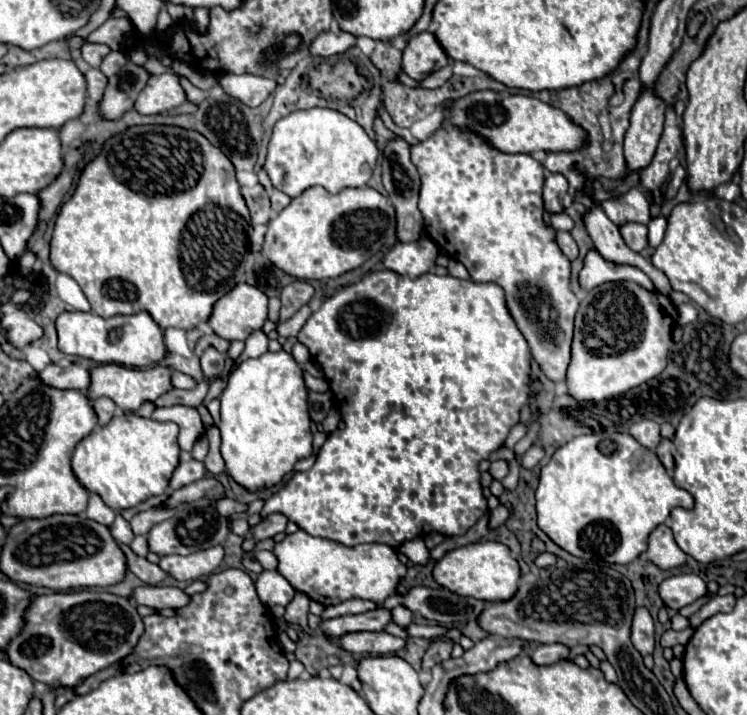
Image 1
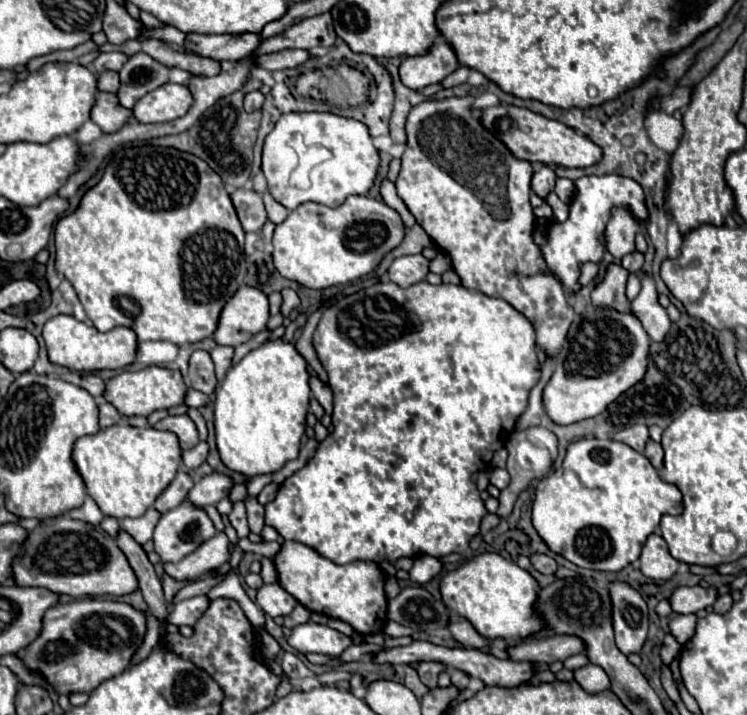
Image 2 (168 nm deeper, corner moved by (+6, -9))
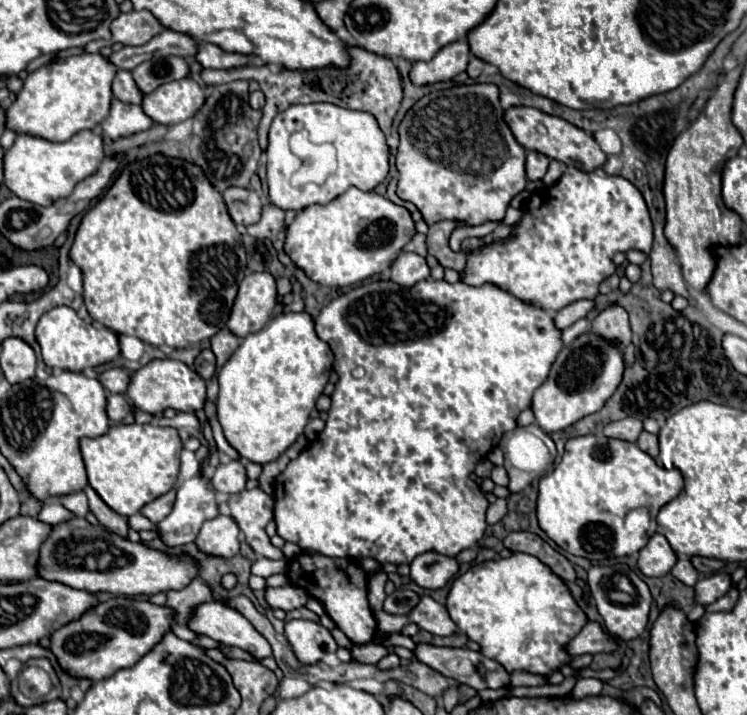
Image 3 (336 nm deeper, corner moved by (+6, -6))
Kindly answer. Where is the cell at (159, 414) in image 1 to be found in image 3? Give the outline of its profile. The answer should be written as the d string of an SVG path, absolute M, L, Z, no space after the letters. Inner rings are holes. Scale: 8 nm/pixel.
M176 413L172 419L162 417L158 421L158 425L160 427L174 427L182 441L186 441L188 437L198 437L200 435L200 421L194 413Z

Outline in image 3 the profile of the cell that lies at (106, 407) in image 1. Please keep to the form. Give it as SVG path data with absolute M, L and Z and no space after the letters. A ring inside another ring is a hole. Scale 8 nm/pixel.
M114 393L114 395L108 395L108 407L106 407L106 413L108 417L114 421L114 423L120 423L126 415L128 415L130 405L126 401L126 395L122 393Z

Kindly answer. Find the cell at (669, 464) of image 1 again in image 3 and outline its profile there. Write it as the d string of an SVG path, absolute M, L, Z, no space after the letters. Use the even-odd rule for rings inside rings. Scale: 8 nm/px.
M642 431L642 433L640 433L636 445L638 445L642 451L646 451L650 457L656 457L656 455L658 455L658 437L652 435L652 433L648 433L648 431Z

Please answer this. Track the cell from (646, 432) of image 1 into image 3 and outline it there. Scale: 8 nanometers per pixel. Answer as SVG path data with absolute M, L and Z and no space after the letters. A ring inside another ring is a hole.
M630 417L630 419L620 419L614 423L608 423L604 427L604 435L606 437L614 437L614 439L624 439L624 441L636 441L638 435L642 433L642 421Z

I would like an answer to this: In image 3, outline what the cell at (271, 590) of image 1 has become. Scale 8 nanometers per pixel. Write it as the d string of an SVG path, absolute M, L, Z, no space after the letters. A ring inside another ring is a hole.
M284 585L284 587L268 587L266 589L266 601L272 609L284 609L292 611L298 607L304 607L308 601L308 593L302 587Z

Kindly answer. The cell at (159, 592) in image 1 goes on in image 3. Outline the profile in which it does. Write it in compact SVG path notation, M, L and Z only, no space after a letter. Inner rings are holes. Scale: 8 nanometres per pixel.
M204 603L196 607L196 613L190 619L190 629L202 635L208 635L228 647L240 647L248 651L256 661L270 657L270 645L238 611L230 611L222 603Z

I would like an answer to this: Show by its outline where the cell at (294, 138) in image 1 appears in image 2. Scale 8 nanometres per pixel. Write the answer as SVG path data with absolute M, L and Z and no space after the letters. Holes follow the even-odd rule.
M294 112L284 114L274 130L264 140L262 150L262 172L268 182L268 192L276 202L280 202L284 208L294 210L296 206L304 202L320 202L330 208L340 206L348 196L352 194L366 194L376 178L376 170L380 164L378 150L372 146L372 138L366 130L366 126L358 120L342 118L328 112ZM296 134L296 140L300 140L302 156L308 156L310 146L322 146L330 152L330 158L322 158L312 162L310 158L302 158L302 174L300 180L292 180L294 170L298 166L298 152L290 146L292 136Z

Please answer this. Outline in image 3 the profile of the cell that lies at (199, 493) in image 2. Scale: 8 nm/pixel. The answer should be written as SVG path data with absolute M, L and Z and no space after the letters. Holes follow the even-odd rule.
M230 461L226 465L218 465L212 477L212 485L220 493L238 493L246 489L246 469L240 461Z

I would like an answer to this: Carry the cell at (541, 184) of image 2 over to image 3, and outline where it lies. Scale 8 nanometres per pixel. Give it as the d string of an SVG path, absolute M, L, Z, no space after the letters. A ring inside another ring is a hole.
M528 151L526 153L526 175L530 181L540 181L548 169L550 159L538 151Z

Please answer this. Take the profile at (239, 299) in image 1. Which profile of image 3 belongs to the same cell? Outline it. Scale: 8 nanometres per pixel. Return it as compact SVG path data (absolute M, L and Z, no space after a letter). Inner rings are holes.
M250 273L244 277L234 301L228 329L242 337L250 331L262 331L270 321L270 315L278 303L276 281L270 273Z

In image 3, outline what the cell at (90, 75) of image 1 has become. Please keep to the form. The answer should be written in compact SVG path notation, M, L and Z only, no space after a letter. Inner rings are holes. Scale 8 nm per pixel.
M114 99L110 115L104 119L102 129L106 139L120 139L148 131L152 125L154 121L142 111L140 105L130 105Z

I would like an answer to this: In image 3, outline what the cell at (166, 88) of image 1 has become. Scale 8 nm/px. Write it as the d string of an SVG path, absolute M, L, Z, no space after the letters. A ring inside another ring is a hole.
M192 77L166 83L148 93L142 109L160 125L174 125L194 117L204 105L204 85Z

